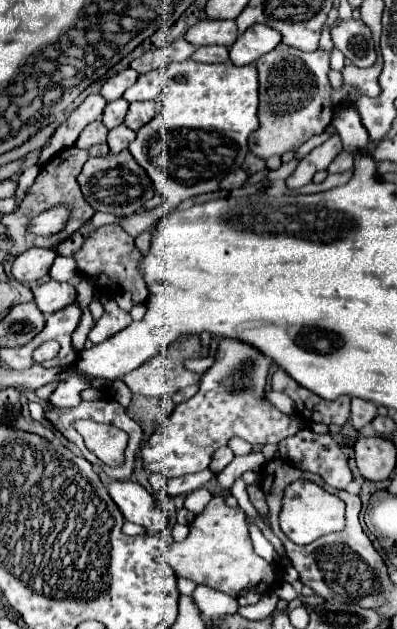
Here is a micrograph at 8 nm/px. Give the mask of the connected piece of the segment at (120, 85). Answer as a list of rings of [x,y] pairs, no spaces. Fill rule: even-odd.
[[[129,67],[129,69],[125,69],[125,71],[117,73],[115,77],[111,77],[109,81],[105,81],[99,93],[101,93],[107,101],[115,101],[115,99],[119,99],[119,97],[137,81],[137,77],[139,77],[139,73],[135,73],[135,71]]]

